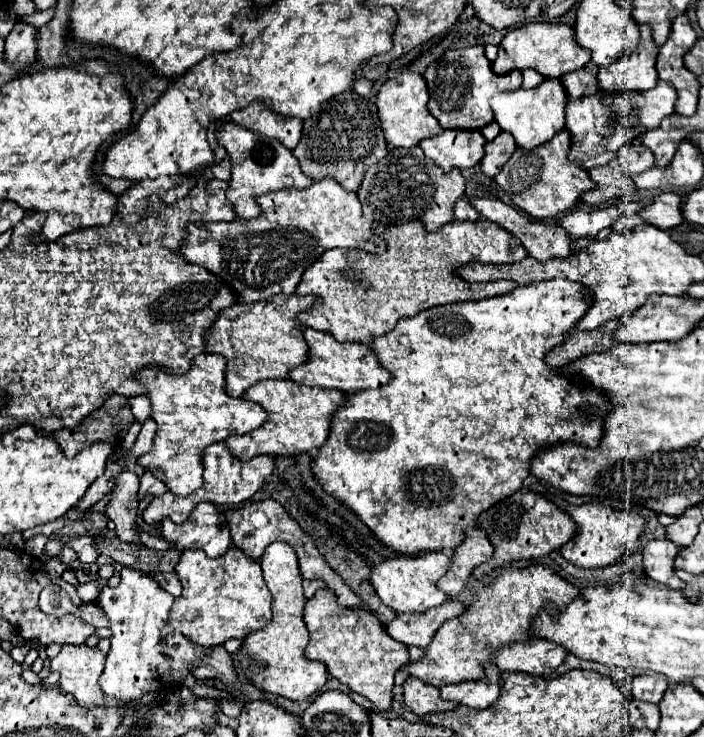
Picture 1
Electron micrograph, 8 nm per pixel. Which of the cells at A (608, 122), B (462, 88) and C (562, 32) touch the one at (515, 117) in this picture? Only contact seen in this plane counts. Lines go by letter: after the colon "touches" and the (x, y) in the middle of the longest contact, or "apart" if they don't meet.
A: touches (565, 113)
B: touches (493, 95)
C: touches (552, 77)

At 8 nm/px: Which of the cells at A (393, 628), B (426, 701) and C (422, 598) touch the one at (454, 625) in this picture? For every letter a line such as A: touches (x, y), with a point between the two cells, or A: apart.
A: touches (443, 623)
B: touches (425, 681)
C: apart

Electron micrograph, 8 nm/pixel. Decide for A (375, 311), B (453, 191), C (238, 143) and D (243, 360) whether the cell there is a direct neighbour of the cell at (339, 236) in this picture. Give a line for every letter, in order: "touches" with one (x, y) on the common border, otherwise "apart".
A: touches (331, 249)
B: touches (361, 208)
C: touches (272, 191)
D: touches (268, 298)

